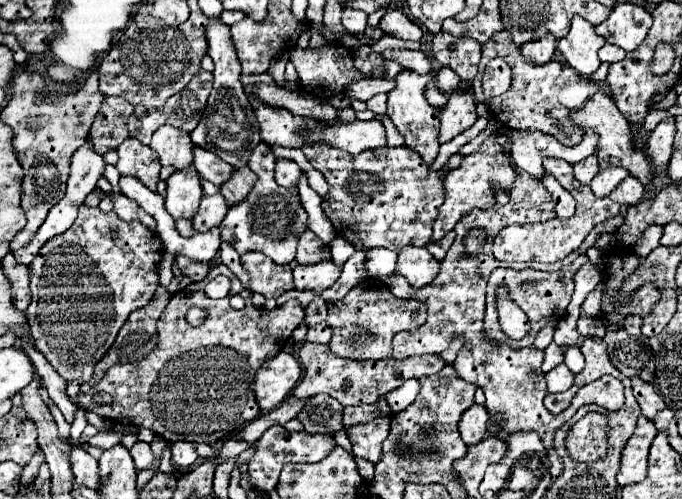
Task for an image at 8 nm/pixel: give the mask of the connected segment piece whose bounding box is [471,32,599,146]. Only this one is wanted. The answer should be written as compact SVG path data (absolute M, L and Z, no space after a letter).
M497 32L495 36L491 36L491 40L487 44L483 44L483 56L479 62L479 68L483 72L485 64L495 58L501 56L513 70L513 82L511 88L503 94L503 96L495 96L495 98L485 98L483 88L481 88L481 78L473 78L473 92L477 102L485 102L489 108L491 118L495 118L497 122L501 122L507 128L517 128L517 130L531 130L537 132L541 130L543 134L551 134L565 146L573 146L579 144L583 138L583 130L575 128L575 124L571 124L569 120L569 112L571 110L579 110L579 106L583 106L595 92L597 92L597 84L585 76L579 76L571 66L563 64L563 62L547 62L547 64L527 64L521 56L519 56L519 46L511 44L507 32Z

